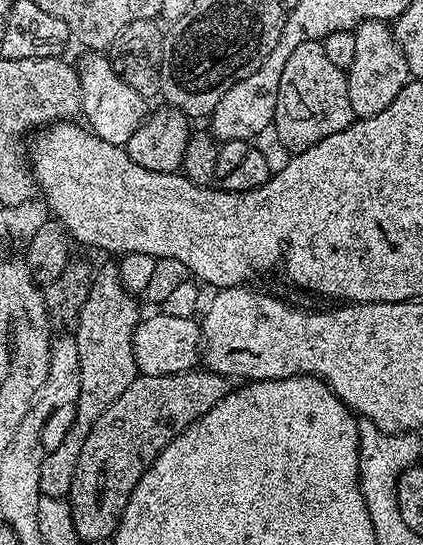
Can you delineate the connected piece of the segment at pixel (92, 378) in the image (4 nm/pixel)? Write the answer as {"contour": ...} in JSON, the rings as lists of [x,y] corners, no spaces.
{"contour":[[[115,264],[104,265],[95,270],[91,278],[88,298],[85,299],[80,313],[77,315],[74,328],[74,340],[78,347],[78,367],[80,368],[80,386],[78,387],[78,403],[74,423],[59,438],[56,446],[49,448],[44,455],[40,468],[40,492],[45,498],[67,498],[70,487],[74,483],[74,471],[78,467],[78,455],[82,455],[82,443],[86,443],[86,435],[90,435],[90,427],[102,419],[102,411],[134,383],[138,375],[132,333],[137,323],[142,320],[142,312],[136,306],[137,298],[126,291],[120,282],[120,270]]]}

